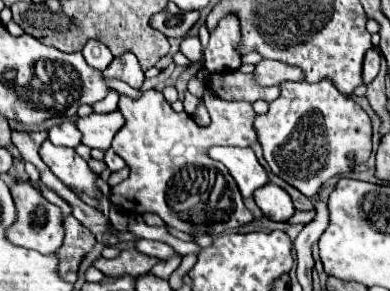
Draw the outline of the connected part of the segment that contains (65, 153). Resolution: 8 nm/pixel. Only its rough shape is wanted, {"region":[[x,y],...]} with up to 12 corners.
{"region":[[48,139],[42,161],[70,189],[98,197],[96,173],[70,147]]}

